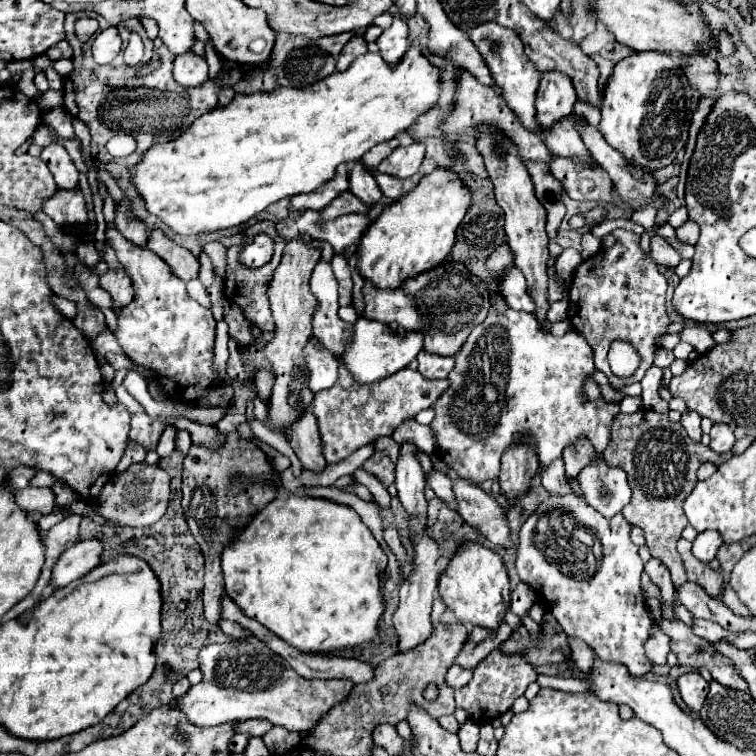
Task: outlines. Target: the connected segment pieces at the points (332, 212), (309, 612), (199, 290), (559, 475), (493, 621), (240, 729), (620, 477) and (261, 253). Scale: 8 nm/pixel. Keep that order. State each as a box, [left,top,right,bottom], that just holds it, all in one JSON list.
[[320,191,368,225],[222,497,388,653],[186,279,210,307],[538,459,572,495],[438,543,510,631],[234,719,272,737],[578,453,630,517],[240,235,274,267]]

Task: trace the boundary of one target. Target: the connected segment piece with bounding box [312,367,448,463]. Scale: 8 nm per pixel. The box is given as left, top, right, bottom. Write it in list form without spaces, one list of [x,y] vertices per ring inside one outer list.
[[[340,367],[338,381],[324,391],[318,391],[312,401],[312,411],[318,419],[324,457],[328,463],[338,463],[346,459],[350,453],[360,449],[366,443],[382,435],[392,435],[392,431],[406,419],[412,419],[418,411],[434,404],[434,391],[430,385],[436,385],[436,395],[440,395],[448,387],[448,378],[439,380],[422,379],[416,369],[402,369],[398,375],[390,375],[390,379],[382,379],[382,383],[374,383],[374,387],[362,387],[350,379],[350,373]]]

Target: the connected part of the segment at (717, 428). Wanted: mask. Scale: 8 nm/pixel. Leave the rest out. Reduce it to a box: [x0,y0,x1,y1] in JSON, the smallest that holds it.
[710,423,734,453]

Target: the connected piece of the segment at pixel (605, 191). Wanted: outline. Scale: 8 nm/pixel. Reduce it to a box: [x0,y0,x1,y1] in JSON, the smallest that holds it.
[550,157,612,201]

